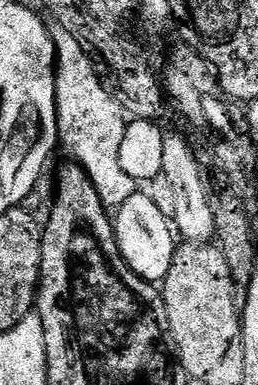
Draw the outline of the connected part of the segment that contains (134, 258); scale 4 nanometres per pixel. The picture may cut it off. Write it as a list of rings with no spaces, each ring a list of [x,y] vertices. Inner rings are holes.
[[[136,191],[115,210],[114,235],[126,263],[148,283],[159,284],[171,269],[172,257],[178,248],[171,220],[160,211],[146,191]]]

